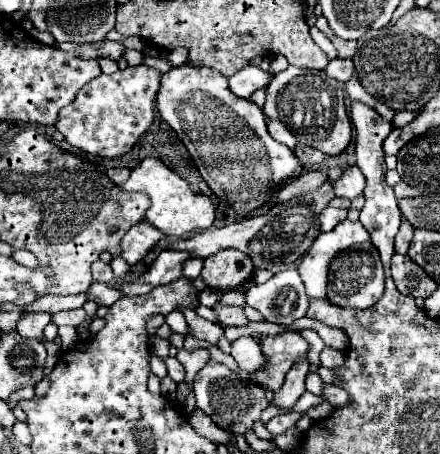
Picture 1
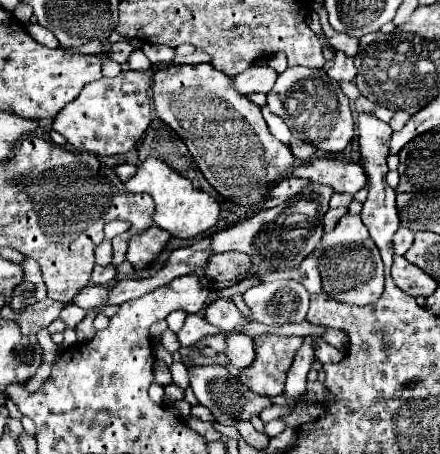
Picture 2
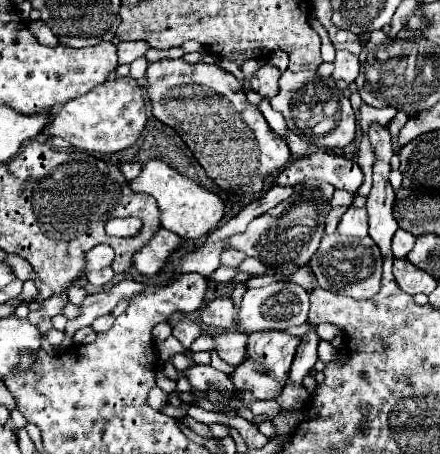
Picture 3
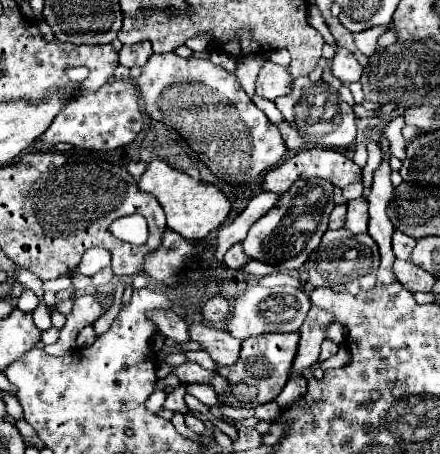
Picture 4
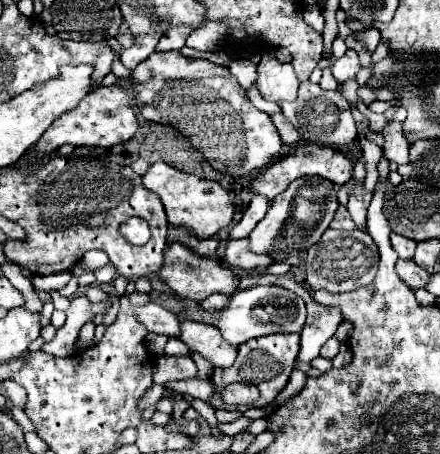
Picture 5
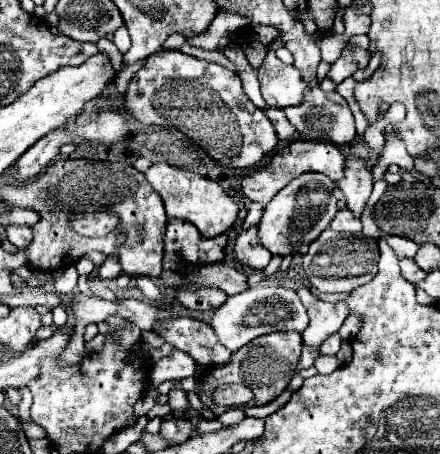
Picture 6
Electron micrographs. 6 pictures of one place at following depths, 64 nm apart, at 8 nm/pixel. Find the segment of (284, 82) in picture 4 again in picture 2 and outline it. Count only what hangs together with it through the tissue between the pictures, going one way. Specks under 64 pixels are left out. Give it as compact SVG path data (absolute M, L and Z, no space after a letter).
M250 66L248 70L240 72L234 78L236 90L242 94L250 94L250 92L262 92L268 94L276 82L278 72L270 66Z

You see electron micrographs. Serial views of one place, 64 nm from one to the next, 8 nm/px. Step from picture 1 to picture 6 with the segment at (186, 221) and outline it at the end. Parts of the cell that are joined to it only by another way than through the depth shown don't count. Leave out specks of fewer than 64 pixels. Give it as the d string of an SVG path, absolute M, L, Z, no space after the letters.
M166 162L150 166L146 172L146 178L152 184L152 188L160 194L160 198L164 200L166 214L170 218L190 220L200 230L200 234L206 238L214 238L218 234L224 234L238 220L238 212L240 212L238 204L214 180L208 180L208 178L204 178L196 172L190 172L190 170L170 166Z

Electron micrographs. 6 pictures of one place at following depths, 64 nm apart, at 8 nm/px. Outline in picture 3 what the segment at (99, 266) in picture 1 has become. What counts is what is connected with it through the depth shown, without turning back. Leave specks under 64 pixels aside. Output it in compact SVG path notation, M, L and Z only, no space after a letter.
M104 268L104 270L90 272L90 274L88 274L88 280L90 280L90 284L92 284L92 286L96 286L96 288L102 288L102 286L106 286L106 284L108 284L112 278L114 278L114 270L112 270L112 268Z

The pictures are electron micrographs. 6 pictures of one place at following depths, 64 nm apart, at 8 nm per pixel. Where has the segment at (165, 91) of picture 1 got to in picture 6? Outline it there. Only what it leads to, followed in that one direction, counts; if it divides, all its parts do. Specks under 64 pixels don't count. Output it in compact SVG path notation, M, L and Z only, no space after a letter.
M180 52L152 54L146 60L128 84L124 110L142 124L180 128L222 166L264 164L278 146L272 122L248 100L236 72Z

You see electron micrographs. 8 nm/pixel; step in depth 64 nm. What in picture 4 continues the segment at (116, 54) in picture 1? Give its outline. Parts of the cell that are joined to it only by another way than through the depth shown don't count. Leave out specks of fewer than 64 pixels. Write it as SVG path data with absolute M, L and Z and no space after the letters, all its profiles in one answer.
M147 40L134 44L134 46L122 46L120 64L126 68L142 66L150 58L150 54L152 54L152 44Z

